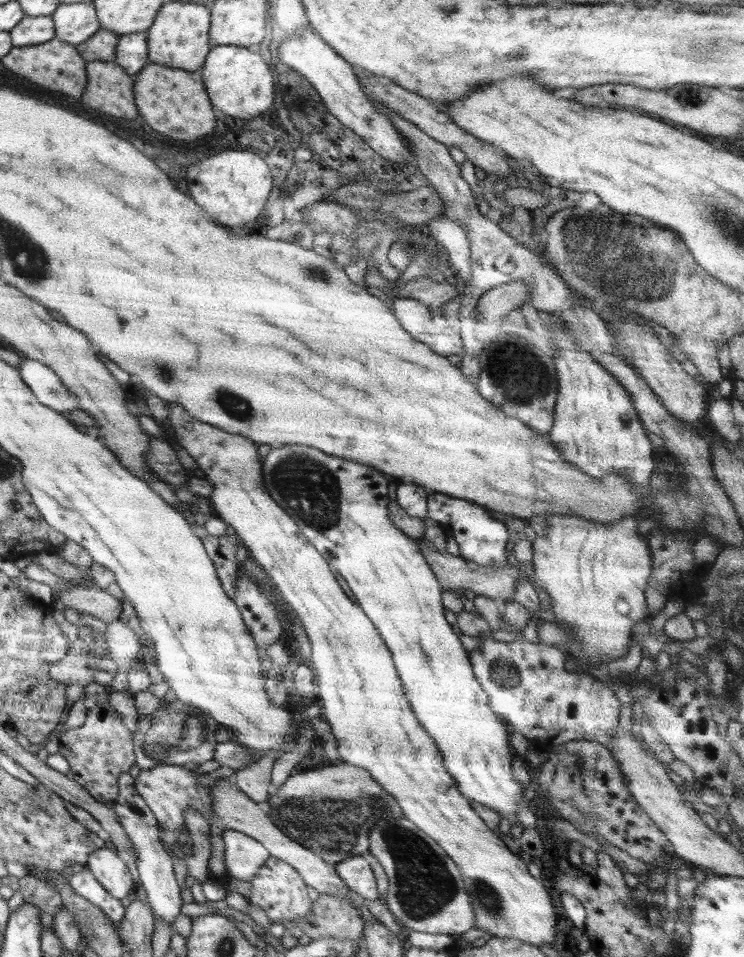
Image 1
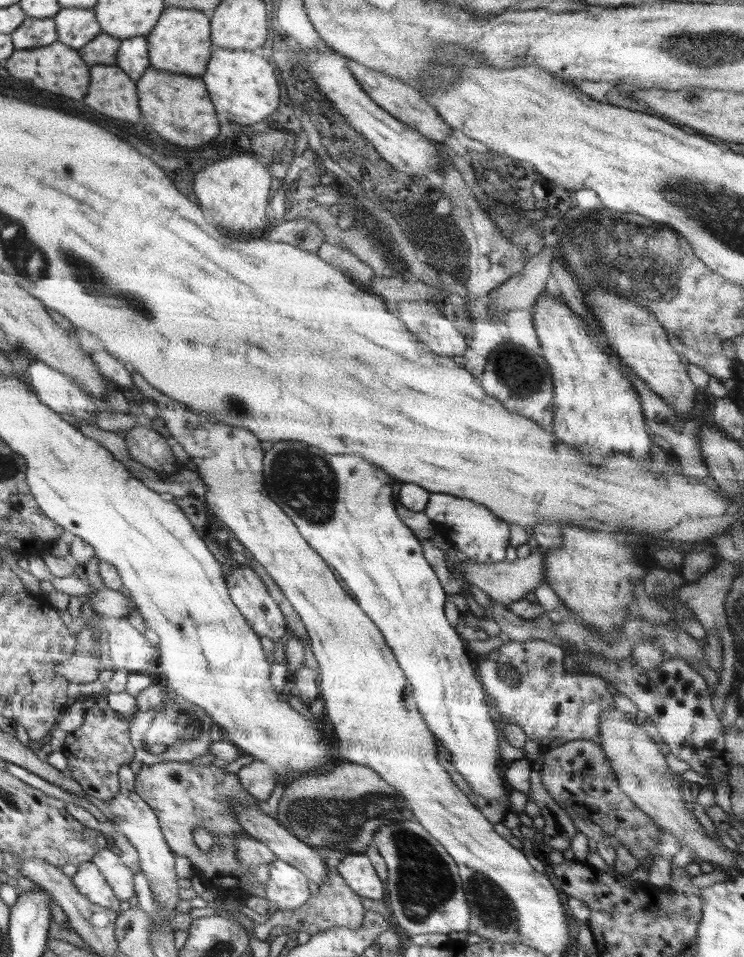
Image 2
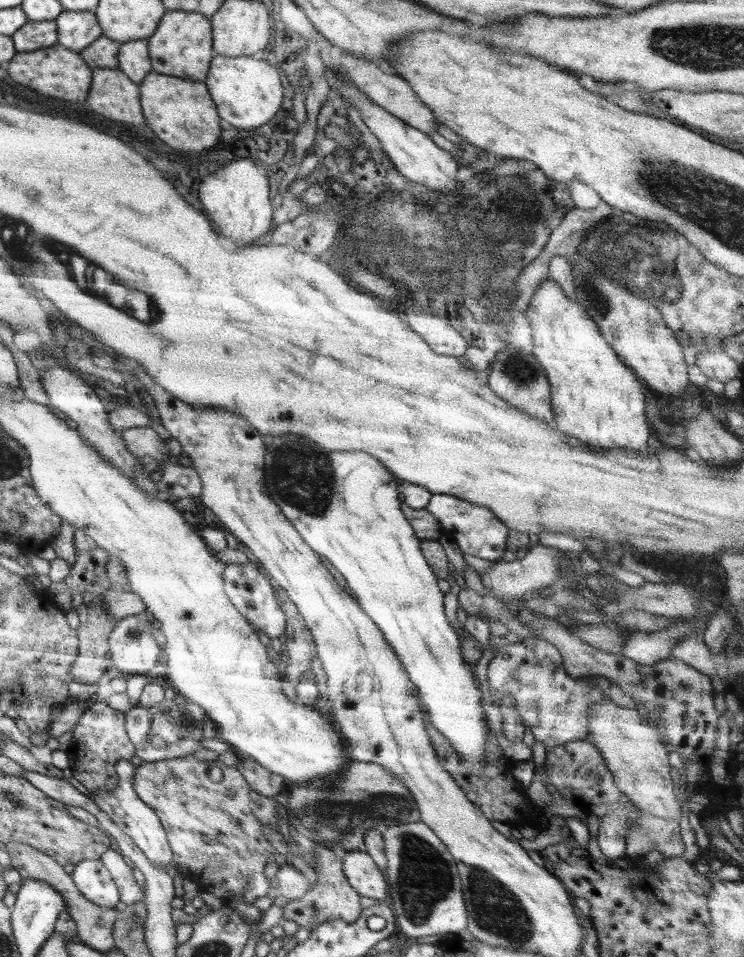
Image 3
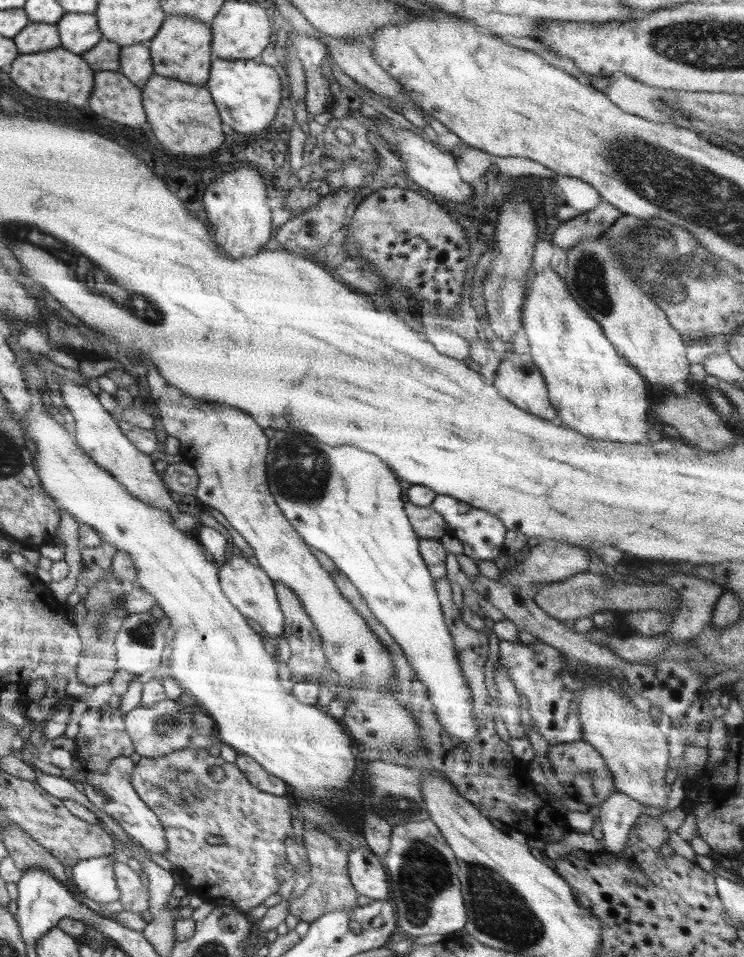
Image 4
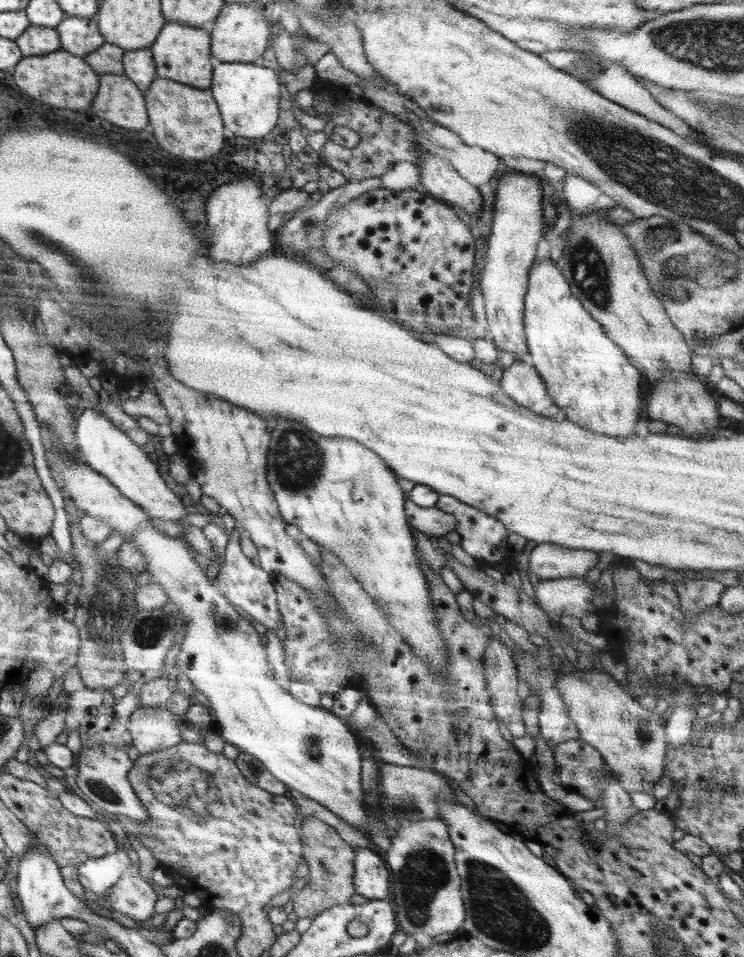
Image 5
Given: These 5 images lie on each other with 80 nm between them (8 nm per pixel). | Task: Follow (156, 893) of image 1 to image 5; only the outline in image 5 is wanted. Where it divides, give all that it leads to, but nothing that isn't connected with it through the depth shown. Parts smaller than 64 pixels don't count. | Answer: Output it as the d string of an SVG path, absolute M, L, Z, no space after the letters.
M115 746L82 747L77 761L76 786L80 788L83 798L92 802L92 805L99 806L112 814L124 814L141 823L146 822L148 811L136 796L127 777L132 765L133 760L128 757L127 752Z

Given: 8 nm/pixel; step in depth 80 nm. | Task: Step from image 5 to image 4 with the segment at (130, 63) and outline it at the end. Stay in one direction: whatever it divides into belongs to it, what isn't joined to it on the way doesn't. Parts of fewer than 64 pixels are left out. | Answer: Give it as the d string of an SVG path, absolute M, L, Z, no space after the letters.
M148 42L122 46L119 56L120 73L132 82L144 88L152 76L151 49Z

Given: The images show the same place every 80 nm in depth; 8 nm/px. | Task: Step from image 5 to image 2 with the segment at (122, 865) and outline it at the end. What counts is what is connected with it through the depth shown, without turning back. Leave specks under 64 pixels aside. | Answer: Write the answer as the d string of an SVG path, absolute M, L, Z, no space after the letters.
M92 861L78 864L77 872L71 879L78 892L92 903L113 910L117 915L121 913L121 902L115 892L112 892L112 884L105 879L100 868Z

